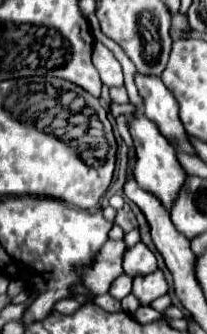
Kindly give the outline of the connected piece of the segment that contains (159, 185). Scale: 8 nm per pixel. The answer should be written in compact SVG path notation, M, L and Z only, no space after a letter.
M138 111L136 117L128 121L128 125L130 125L130 135L132 135L132 141L134 141L134 147L136 147L136 155L138 155L136 169L134 169L136 183L144 191L152 193L168 211L172 211L172 205L176 203L176 197L180 195L180 189L184 187L184 181L186 181L186 171L180 165L180 161L176 157L176 151L160 135L160 131L156 129L156 125L152 125L152 121L148 121L144 117L142 111Z

